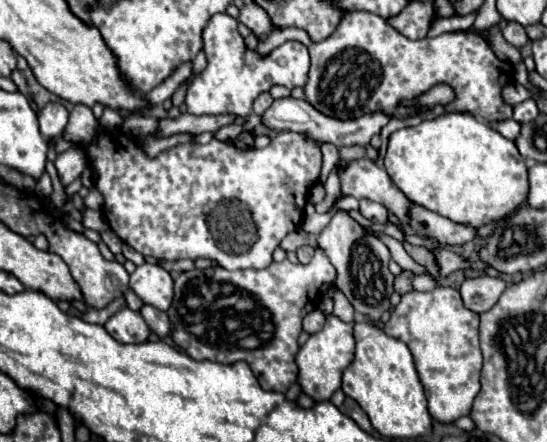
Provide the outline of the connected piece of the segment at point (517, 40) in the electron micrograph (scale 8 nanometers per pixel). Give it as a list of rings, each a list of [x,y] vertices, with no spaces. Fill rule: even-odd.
[[[506,22],[506,24],[502,24],[502,34],[504,34],[504,38],[506,38],[512,46],[516,46],[516,48],[522,48],[522,46],[528,42],[528,36],[526,36],[524,28],[522,28],[520,24],[516,24],[516,22]]]

